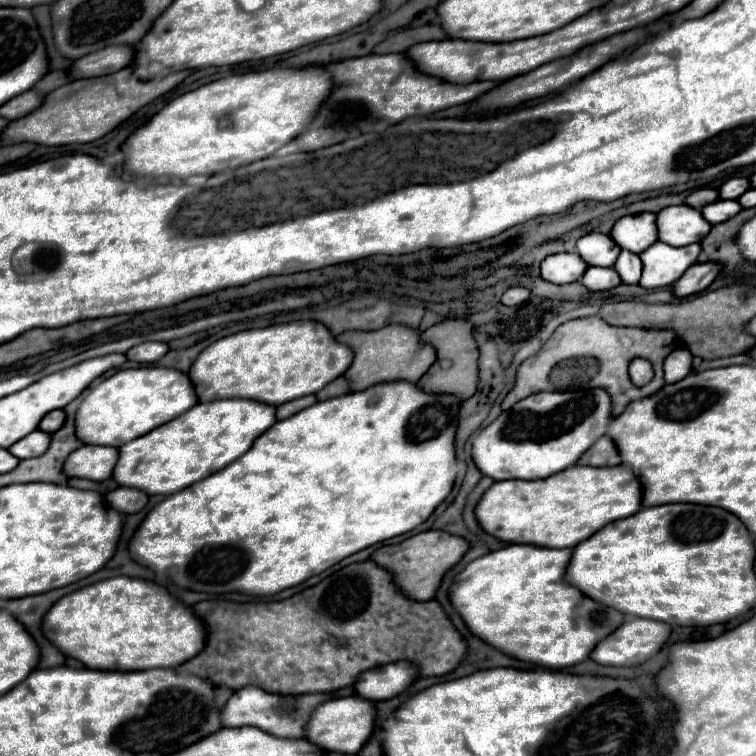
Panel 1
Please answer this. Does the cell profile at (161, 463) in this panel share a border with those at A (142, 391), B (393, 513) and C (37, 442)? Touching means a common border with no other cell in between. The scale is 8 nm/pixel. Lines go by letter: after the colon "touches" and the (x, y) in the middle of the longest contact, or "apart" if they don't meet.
A: touches (158, 425)
B: touches (209, 475)
C: apart

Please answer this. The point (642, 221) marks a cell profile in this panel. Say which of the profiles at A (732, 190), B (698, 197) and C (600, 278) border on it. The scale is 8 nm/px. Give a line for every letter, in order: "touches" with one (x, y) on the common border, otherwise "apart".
A: apart
B: apart
C: apart

